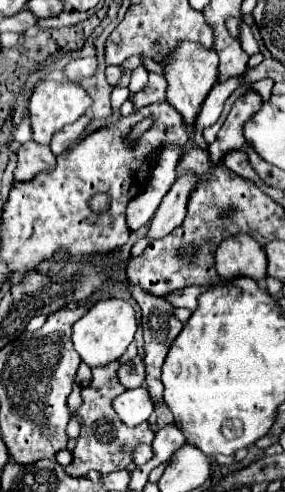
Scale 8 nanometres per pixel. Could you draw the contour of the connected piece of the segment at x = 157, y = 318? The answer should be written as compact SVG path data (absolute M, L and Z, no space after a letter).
M130 287L130 293L134 295L134 299L138 301L140 309L142 309L142 327L144 327L144 363L146 363L146 371L148 371L148 379L146 379L146 389L148 395L154 403L154 407L158 407L162 403L162 381L160 381L160 367L164 363L164 355L168 353L168 347L172 345L172 339L176 339L178 331L182 331L182 323L174 317L174 307L170 303L166 303L162 297L154 297L154 295L144 295L144 291L140 291L138 287Z

